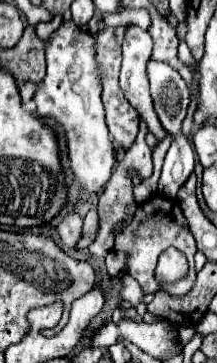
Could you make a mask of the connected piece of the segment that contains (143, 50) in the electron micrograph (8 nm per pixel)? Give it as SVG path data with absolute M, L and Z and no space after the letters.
M131 25L131 29L125 29L123 39L123 65L121 65L121 91L127 97L127 101L139 111L139 115L147 121L149 131L163 139L167 133L159 125L159 119L153 111L153 101L147 85L147 61L151 59L151 35L137 25Z

